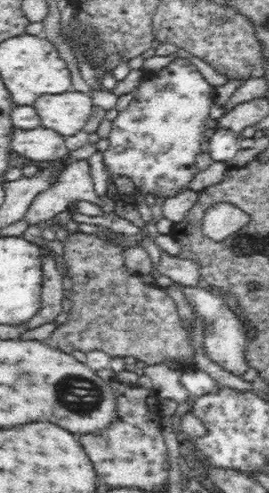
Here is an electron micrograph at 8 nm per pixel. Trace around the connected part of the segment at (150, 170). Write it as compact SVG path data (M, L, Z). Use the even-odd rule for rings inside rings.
M177 58L160 72L148 74L135 90L135 98L129 106L110 122L112 129L107 137L109 146L102 152L107 173L129 178L134 184L136 194L151 194L156 198L173 198L191 188L191 180L200 172L196 168L195 160L201 151L205 122L210 117L211 106L214 106L213 98L215 91L189 60Z

